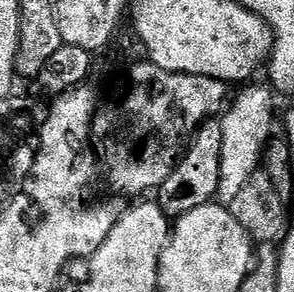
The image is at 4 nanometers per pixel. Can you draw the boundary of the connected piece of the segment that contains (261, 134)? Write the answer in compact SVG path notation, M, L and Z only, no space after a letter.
M271 88L244 89L235 94L234 100L229 104L223 114L220 126L222 127L222 175L218 178L218 191L216 192L219 204L231 206L238 191L246 187L253 175L261 168L264 147L273 136L272 130L272 97Z

